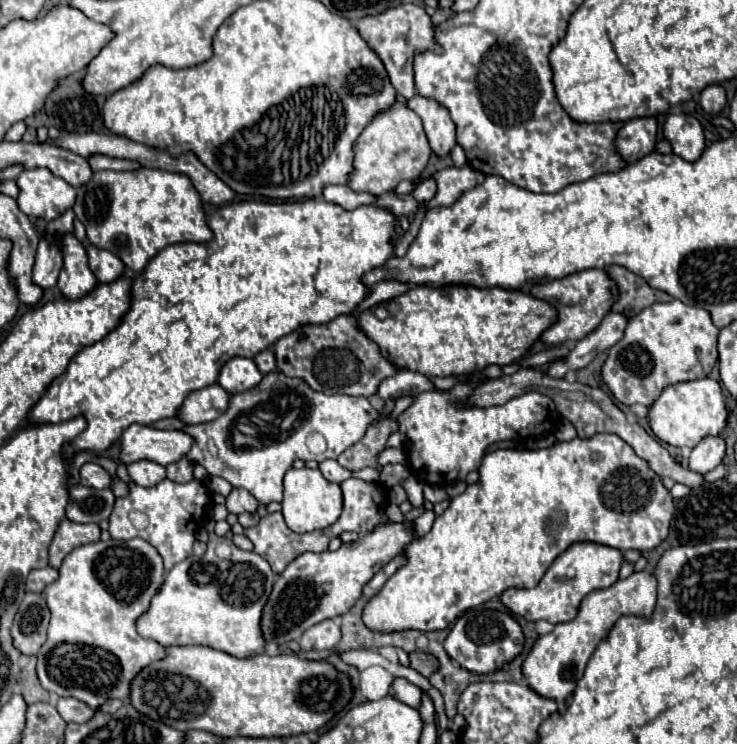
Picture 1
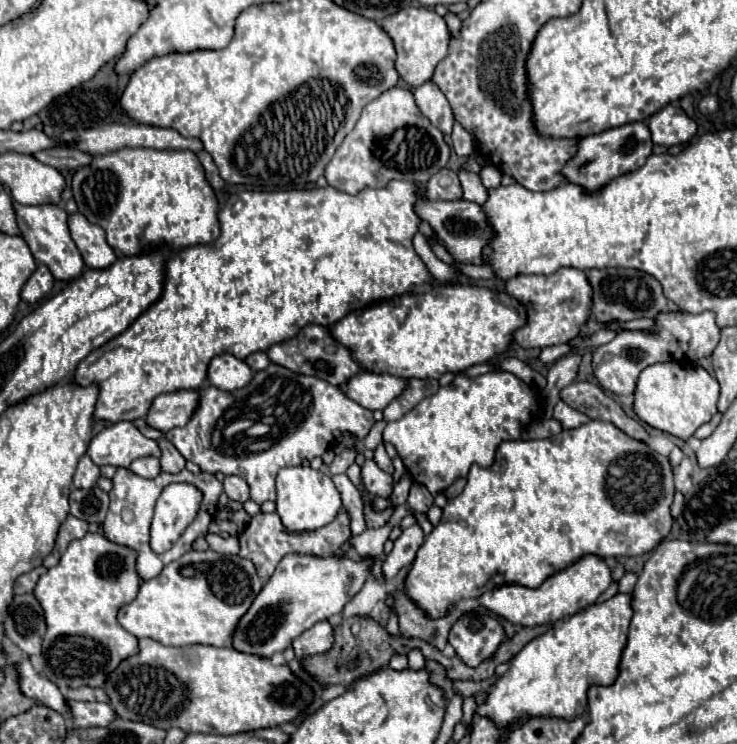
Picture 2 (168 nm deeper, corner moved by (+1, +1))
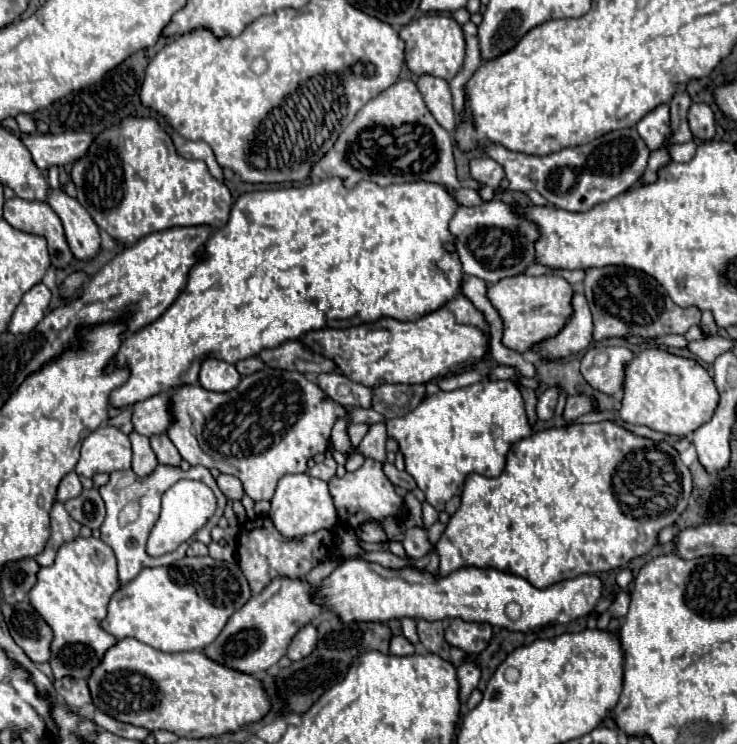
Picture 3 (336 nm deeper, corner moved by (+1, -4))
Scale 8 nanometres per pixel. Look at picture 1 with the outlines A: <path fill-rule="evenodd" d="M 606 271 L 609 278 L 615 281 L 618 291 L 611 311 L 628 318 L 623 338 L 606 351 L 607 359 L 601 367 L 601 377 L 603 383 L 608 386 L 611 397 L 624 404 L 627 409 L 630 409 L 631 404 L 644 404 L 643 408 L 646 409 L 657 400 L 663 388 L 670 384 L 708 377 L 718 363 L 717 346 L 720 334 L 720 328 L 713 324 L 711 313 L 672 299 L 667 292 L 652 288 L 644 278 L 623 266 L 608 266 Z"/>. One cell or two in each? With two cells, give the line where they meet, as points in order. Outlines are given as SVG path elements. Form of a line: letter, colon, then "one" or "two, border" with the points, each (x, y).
A: two, border (672, 299), (664, 302), (655, 302), (628, 319)

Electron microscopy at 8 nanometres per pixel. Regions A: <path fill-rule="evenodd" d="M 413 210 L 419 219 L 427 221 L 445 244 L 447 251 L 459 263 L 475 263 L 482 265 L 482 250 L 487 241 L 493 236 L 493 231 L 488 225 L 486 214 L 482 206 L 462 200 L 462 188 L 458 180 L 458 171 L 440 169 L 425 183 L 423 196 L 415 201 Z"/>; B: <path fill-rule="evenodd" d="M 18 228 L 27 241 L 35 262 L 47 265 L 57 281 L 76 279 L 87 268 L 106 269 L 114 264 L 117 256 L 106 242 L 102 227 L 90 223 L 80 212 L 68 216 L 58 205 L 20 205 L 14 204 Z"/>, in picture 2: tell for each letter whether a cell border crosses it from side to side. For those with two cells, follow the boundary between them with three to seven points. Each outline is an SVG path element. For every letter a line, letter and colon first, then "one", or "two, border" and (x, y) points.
A: two, border (422, 196), (446, 200), (461, 198)
B: two, border (69, 216), (67, 227), (86, 268)

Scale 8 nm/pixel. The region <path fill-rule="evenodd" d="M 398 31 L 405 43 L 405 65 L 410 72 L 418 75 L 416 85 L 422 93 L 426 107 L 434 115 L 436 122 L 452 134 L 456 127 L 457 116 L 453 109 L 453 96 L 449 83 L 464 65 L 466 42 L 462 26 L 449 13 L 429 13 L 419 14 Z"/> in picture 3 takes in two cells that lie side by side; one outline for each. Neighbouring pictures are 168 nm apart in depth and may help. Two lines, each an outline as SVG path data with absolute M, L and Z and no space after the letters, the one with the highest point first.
M419 14L398 31L405 43L405 65L418 77L422 74L430 74L450 83L462 69L466 55L466 42L462 26L452 18L451 14Z
M422 74L416 82L426 107L436 118L436 122L445 128L449 133L453 133L456 127L457 116L455 116L453 96L449 87L449 82L430 74Z

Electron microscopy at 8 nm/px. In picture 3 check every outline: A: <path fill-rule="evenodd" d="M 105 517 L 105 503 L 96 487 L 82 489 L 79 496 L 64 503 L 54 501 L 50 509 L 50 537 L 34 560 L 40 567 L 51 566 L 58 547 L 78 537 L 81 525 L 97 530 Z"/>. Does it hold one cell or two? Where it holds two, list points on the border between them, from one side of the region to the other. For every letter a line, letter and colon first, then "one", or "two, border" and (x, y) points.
A: two, border (64, 503), (65, 509), (81, 524)

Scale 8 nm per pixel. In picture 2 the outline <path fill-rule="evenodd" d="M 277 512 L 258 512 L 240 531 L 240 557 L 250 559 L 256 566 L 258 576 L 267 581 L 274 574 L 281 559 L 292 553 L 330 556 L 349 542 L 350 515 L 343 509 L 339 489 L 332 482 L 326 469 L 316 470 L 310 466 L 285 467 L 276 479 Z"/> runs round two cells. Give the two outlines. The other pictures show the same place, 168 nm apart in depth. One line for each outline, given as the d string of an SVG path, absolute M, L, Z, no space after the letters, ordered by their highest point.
M310 466L285 467L276 479L277 513L288 531L309 532L334 521L342 510L339 489L332 482L332 476L326 469L316 470Z
M342 508L340 513L335 517L334 521L309 532L292 532L284 527L282 520L277 512L261 513L258 512L251 516L251 521L246 525L244 530L240 531L240 557L250 559L256 566L258 576L267 581L274 574L281 559L285 555L292 553L302 553L316 556L330 556L339 552L339 547L349 542L351 521L350 515Z

